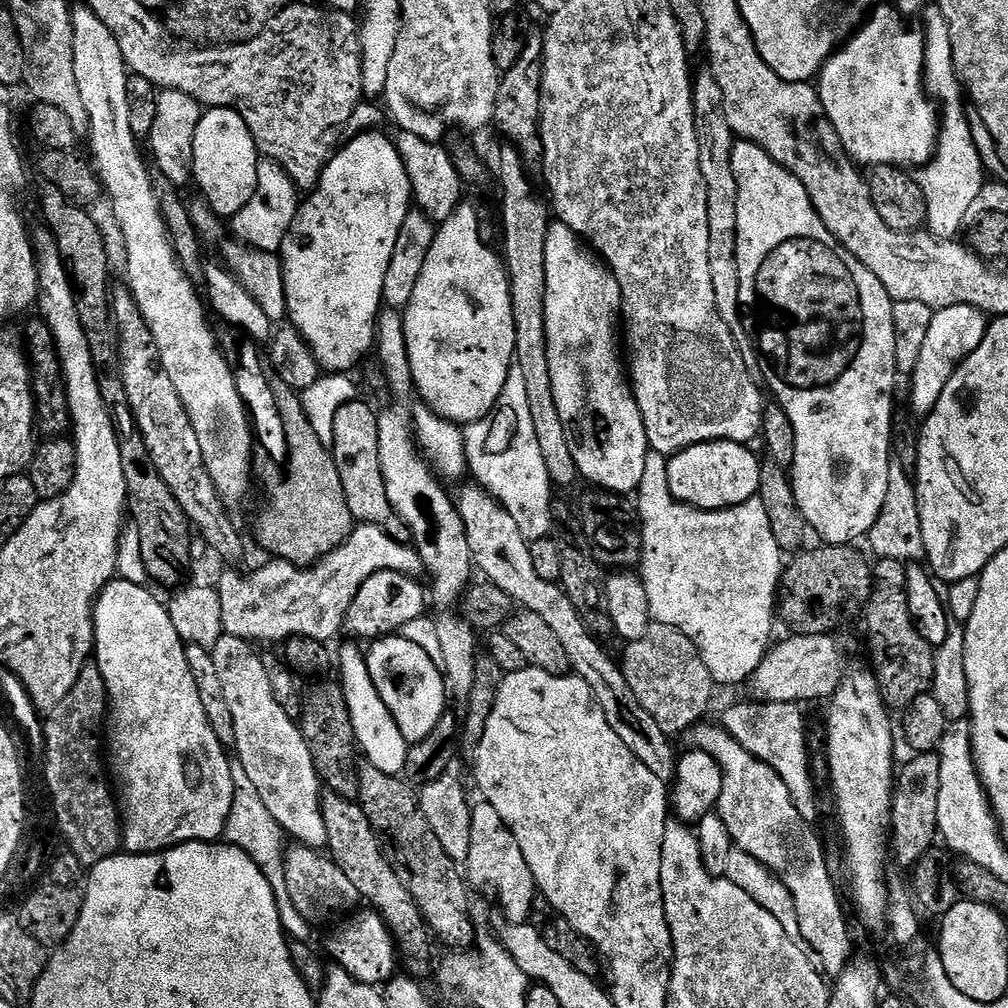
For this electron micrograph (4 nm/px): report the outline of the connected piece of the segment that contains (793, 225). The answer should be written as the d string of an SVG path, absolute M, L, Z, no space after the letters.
M740 140L733 143L732 146L732 165L734 166L734 182L738 182L738 214L737 214L737 264L740 267L740 302L742 305L743 315L749 321L756 320L756 325L751 325L750 332L755 339L756 351L759 353L760 372L762 373L763 383L768 383L767 391L773 392L775 403L779 404L785 414L789 416L790 422L794 428L794 442L796 449L794 450L794 462L790 466L790 479L792 481L792 489L794 490L794 498L798 498L798 510L802 510L802 514L806 518L809 529L813 533L816 532L821 536L825 545L846 544L855 545L855 540L863 541L869 530L874 526L874 522L878 522L878 514L882 514L882 502L886 502L886 490L890 487L890 462L894 458L892 455L892 415L894 406L892 406L892 395L896 392L896 379L898 373L896 370L896 359L894 358L894 314L892 313L893 300L888 296L888 291L882 286L882 282L878 282L878 278L874 278L874 274L870 274L870 270L866 270L866 266L862 266L862 262L858 262L858 258L854 258L854 254L850 254L850 250L846 250L834 238L834 234L830 234L830 230L826 230L826 226L822 222L820 215L814 210L810 194L806 190L806 186L802 186L802 182L798 182L798 178L794 178L794 174L790 174L790 170L786 170L778 162L774 162L774 158L770 158L770 154L766 154L766 150L762 150L756 144L751 144L748 140Z

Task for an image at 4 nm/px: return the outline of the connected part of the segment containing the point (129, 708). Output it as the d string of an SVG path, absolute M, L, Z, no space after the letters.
M115 579L102 589L92 614L92 625L96 631L94 645L94 662L106 682L108 691L108 714L106 717L106 756L112 759L110 772L120 779L118 788L118 804L122 809L122 848L128 854L145 852L162 852L166 848L175 848L178 844L189 844L195 840L216 842L223 837L224 827L230 818L230 806L234 802L234 778L230 774L232 760L226 753L225 745L220 743L218 734L210 726L210 718L206 718L206 710L202 710L202 698L198 698L198 686L194 686L194 674L190 674L190 666L186 662L186 645L180 639L178 630L174 630L174 622L170 622L167 607L143 584L135 584L129 580Z

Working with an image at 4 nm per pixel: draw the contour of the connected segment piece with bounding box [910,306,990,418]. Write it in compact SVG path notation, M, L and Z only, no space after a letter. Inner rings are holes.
M946 306L933 311L930 318L930 331L922 341L922 354L918 357L918 366L910 373L912 380L912 408L920 418L927 418L938 406L938 398L942 398L942 390L946 390L946 382L956 373L956 368L982 342L986 334L989 317L979 312L974 306Z

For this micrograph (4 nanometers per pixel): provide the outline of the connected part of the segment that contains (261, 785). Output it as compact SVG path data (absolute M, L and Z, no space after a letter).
M221 636L220 641L210 649L214 658L214 667L222 681L222 690L226 693L226 703L230 706L230 718L234 718L234 756L242 762L242 770L246 770L250 782L254 782L258 794L266 810L270 810L270 818L280 824L295 843L303 844L305 848L323 849L328 843L326 822L322 820L322 785L316 774L314 758L310 758L310 750L306 746L304 736L300 733L297 721L286 716L284 710L274 698L274 690L270 688L270 679L260 661L261 653L249 641L233 636Z

